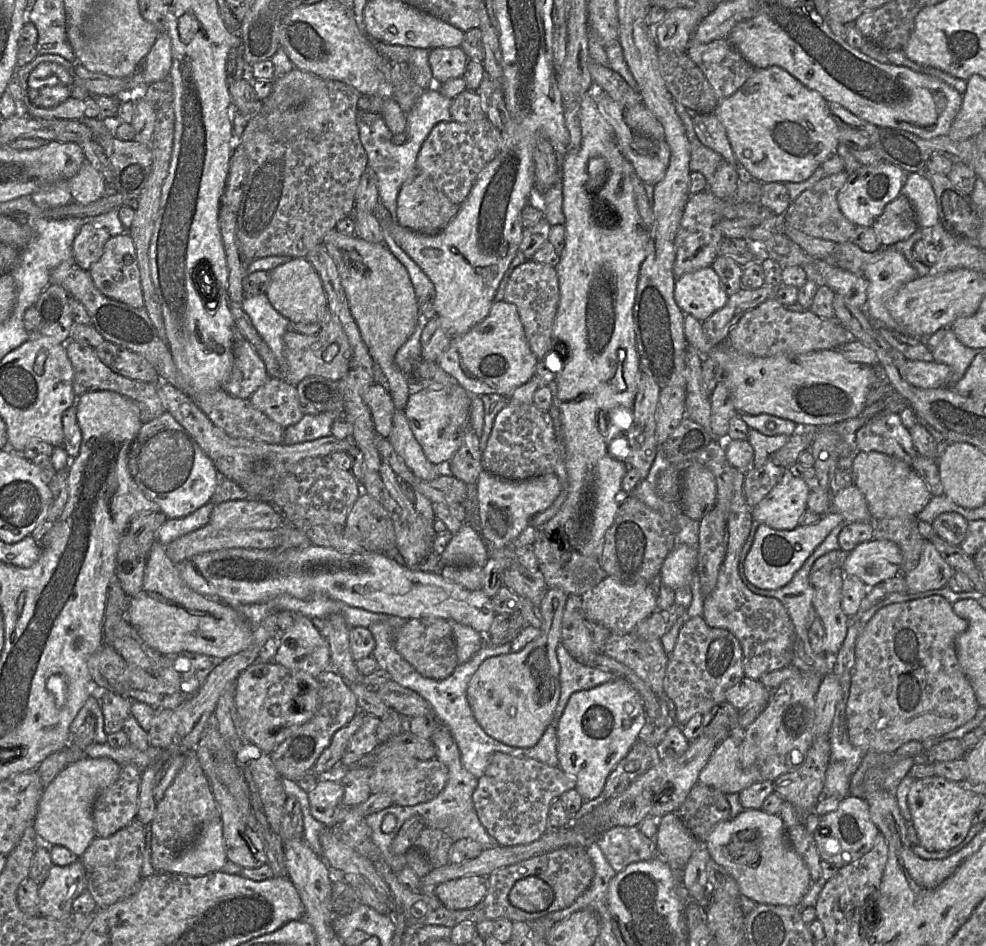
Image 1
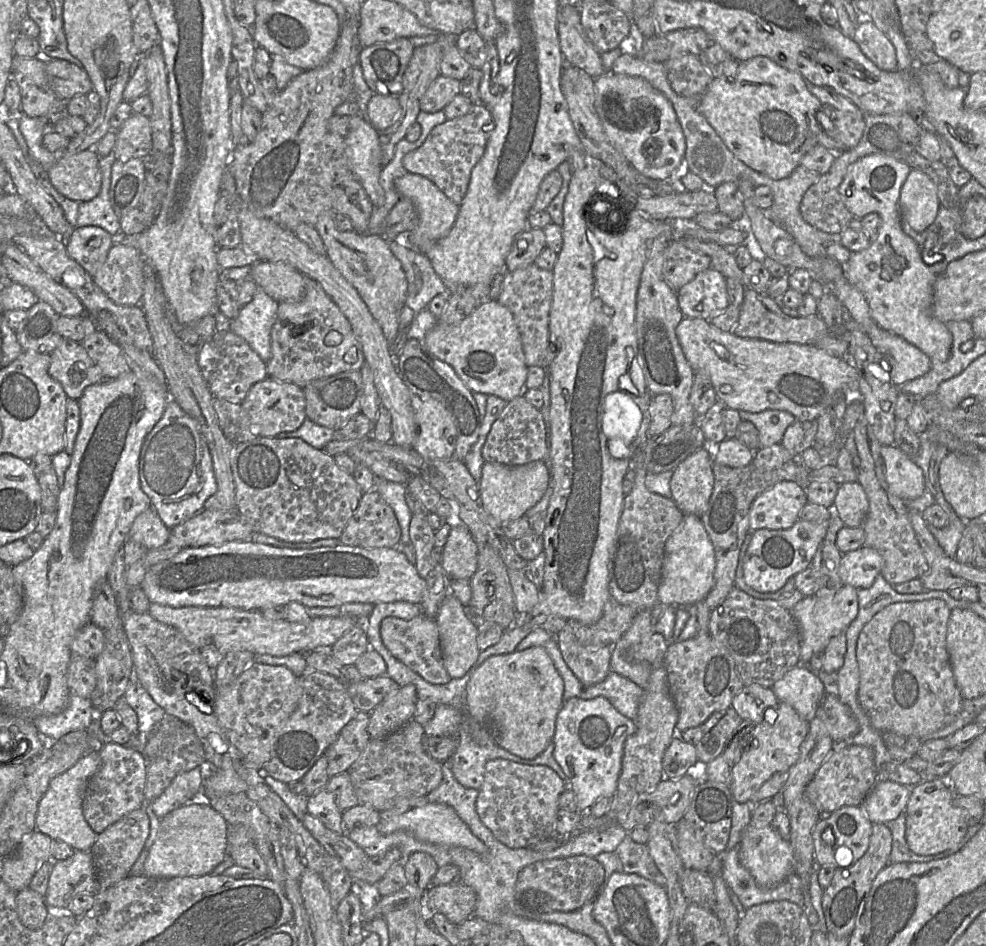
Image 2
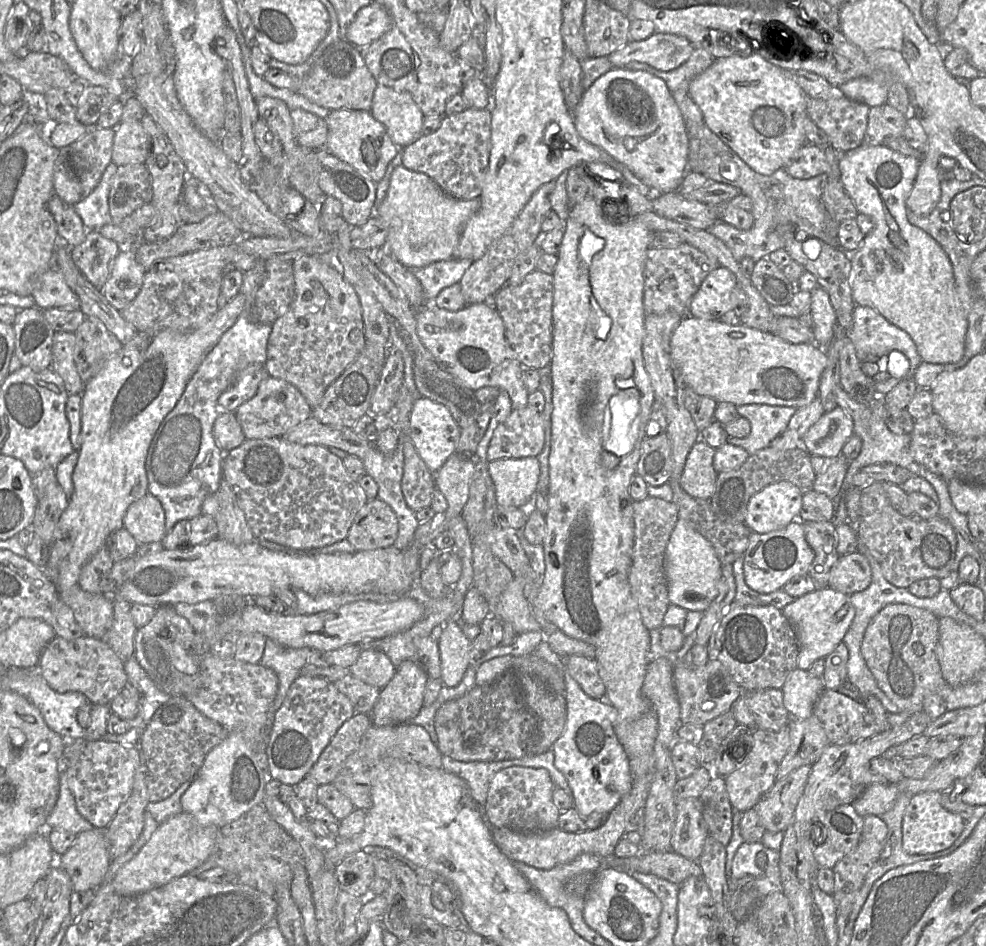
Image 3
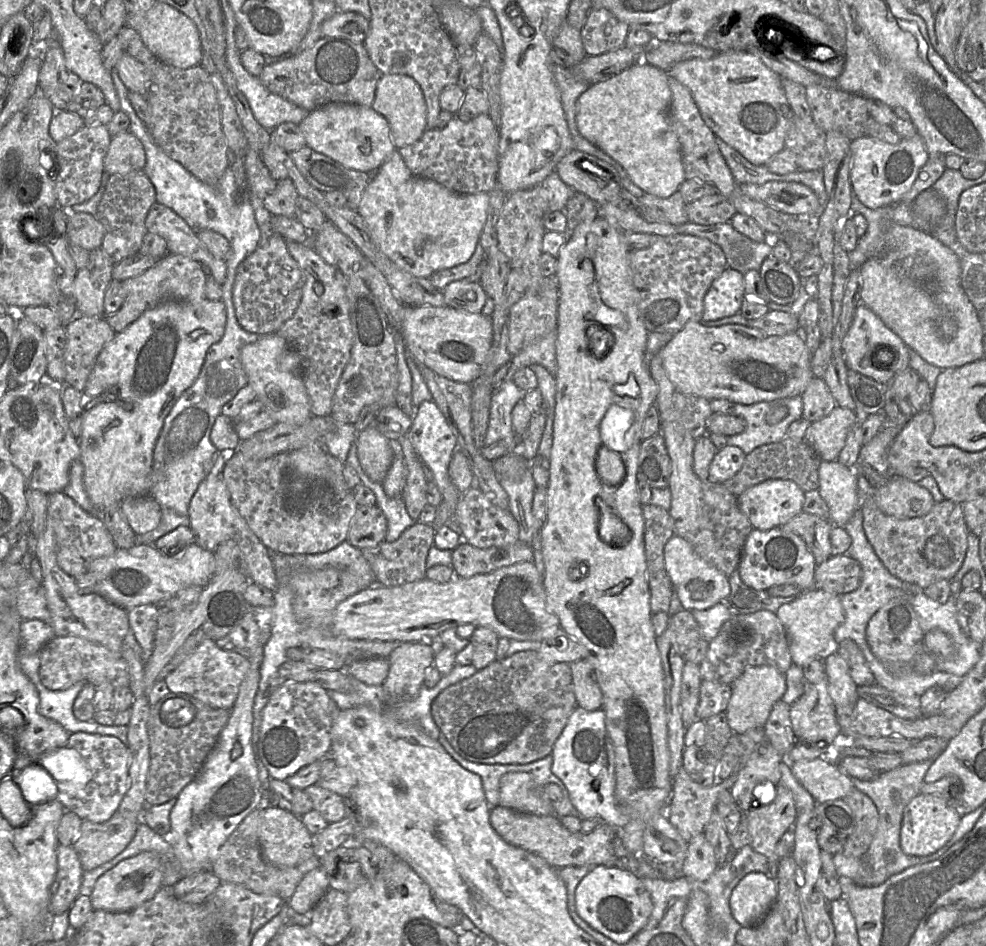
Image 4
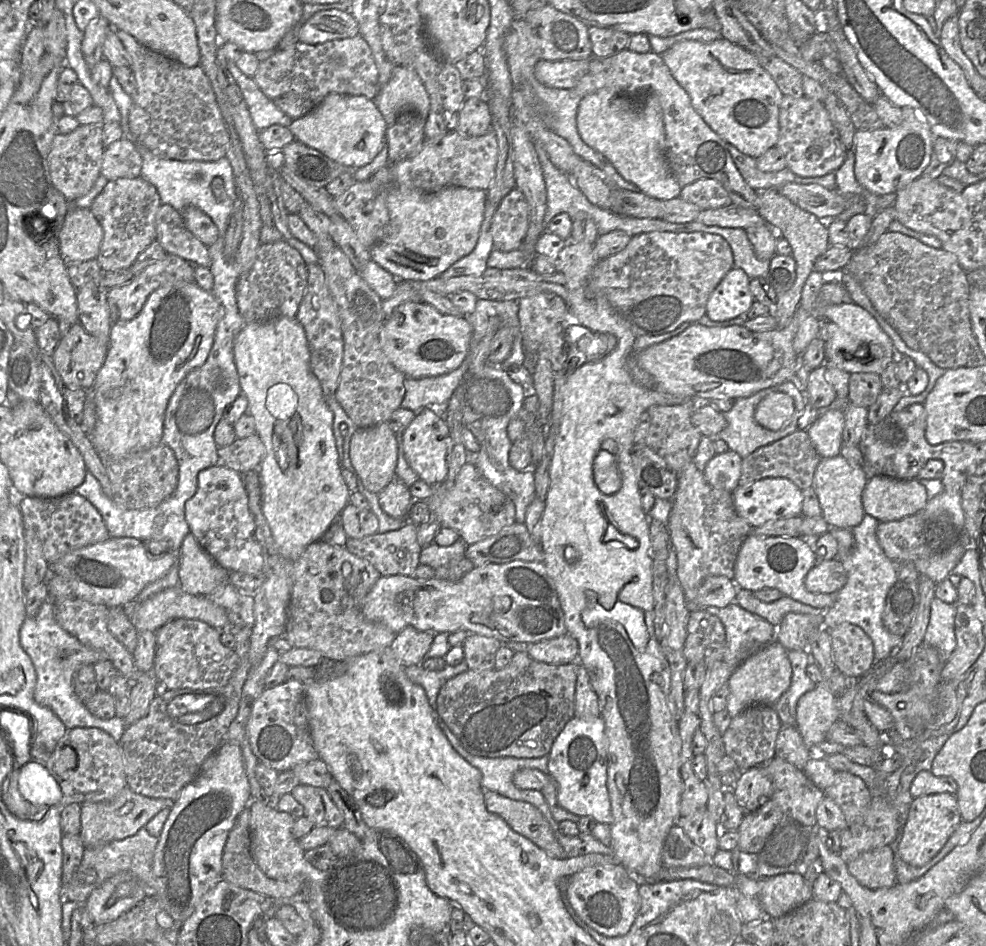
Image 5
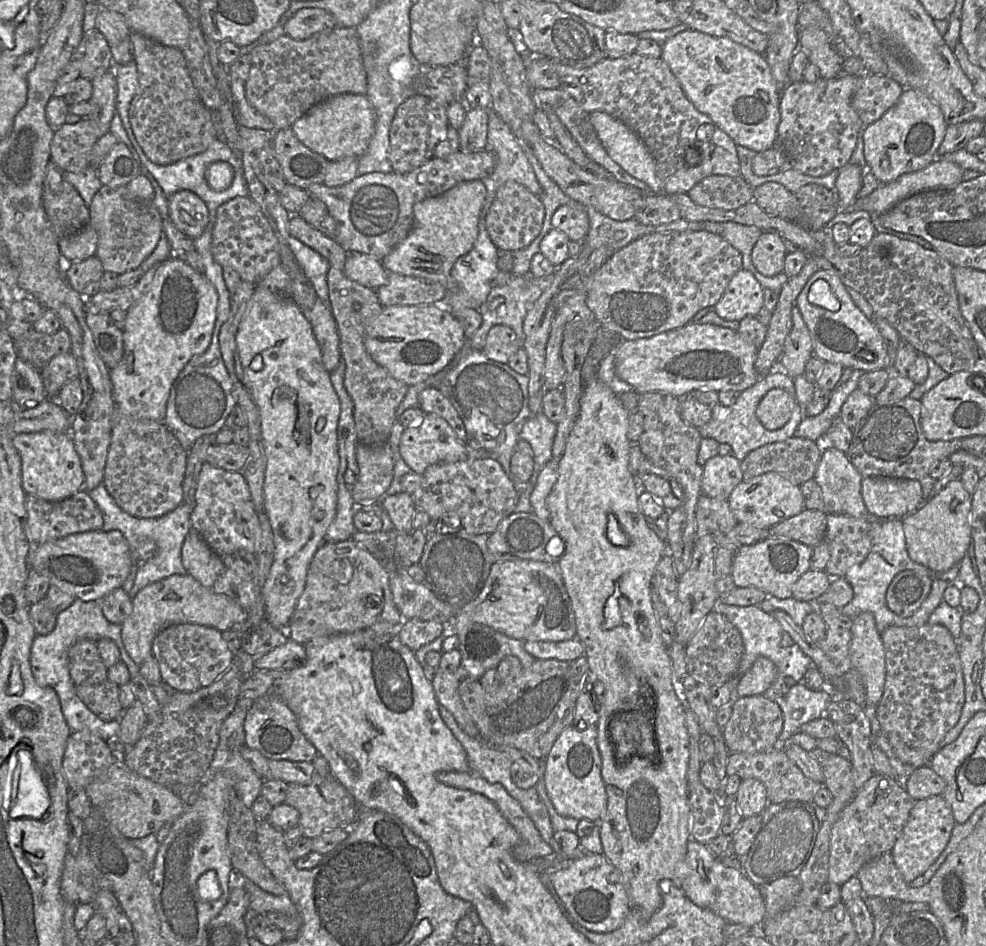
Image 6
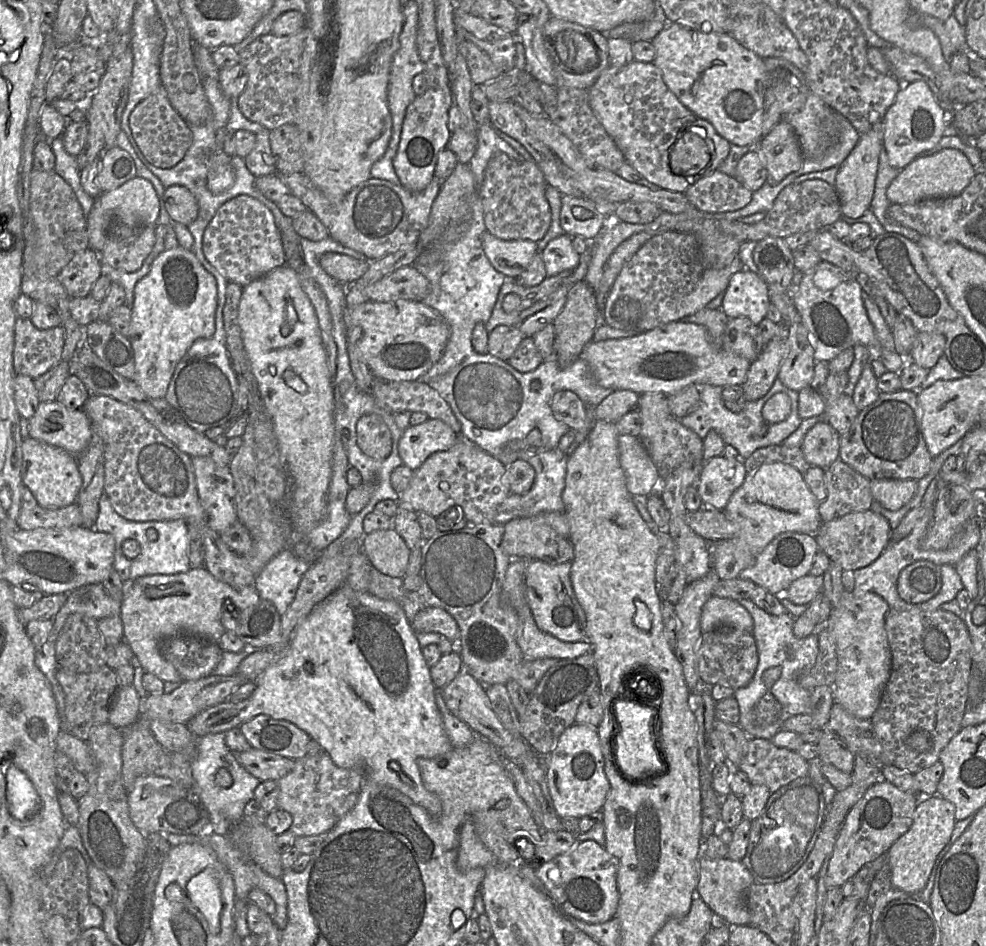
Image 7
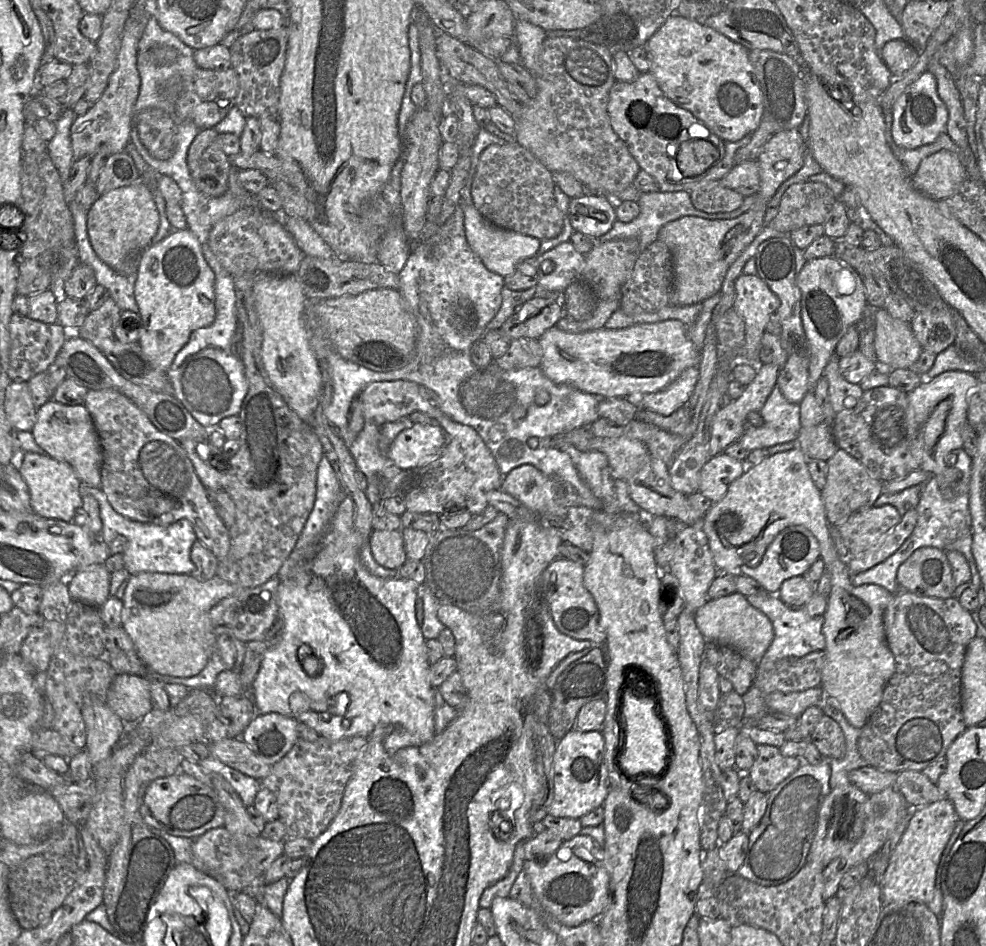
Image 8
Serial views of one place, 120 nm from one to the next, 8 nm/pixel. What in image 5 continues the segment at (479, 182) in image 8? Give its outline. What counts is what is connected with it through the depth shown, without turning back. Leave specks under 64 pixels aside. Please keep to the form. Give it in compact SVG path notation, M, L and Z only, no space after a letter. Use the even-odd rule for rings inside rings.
M517 187L500 202L491 220L494 248L503 251L519 249L529 228L529 205Z

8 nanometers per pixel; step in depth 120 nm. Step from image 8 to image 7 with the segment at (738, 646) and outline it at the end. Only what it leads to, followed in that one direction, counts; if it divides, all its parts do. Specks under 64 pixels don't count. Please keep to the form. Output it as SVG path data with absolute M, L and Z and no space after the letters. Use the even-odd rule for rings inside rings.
M712 595L702 607L700 627L702 633L723 627L751 633L753 619L738 601Z

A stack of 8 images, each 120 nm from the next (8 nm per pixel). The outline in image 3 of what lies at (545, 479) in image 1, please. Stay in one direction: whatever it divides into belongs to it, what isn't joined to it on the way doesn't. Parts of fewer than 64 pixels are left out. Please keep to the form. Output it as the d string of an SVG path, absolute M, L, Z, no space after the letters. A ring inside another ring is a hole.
M537 457L500 458L488 462L500 506L522 507L536 492L540 476Z

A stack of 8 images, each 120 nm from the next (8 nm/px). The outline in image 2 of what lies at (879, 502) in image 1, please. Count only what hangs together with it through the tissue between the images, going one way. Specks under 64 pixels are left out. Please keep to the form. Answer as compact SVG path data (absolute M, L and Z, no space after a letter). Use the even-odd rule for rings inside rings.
M894 445L882 446L880 452L885 467L885 478L893 494L905 502L920 497L926 490L922 469Z

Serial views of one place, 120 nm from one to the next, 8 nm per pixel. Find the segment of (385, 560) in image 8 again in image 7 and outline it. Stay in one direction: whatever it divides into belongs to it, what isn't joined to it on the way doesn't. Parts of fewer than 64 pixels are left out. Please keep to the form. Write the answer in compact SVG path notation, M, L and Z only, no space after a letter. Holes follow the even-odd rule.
M392 527L364 534L361 544L372 566L381 573L396 578L406 575L410 550Z

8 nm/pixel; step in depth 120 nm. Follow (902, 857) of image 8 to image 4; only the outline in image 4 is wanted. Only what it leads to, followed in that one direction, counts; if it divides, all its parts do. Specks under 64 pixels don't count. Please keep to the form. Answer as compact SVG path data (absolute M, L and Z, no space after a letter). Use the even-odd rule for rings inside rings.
M920 793L904 809L900 832L902 851L912 856L927 856L943 847L954 835L962 815L950 807L942 798Z

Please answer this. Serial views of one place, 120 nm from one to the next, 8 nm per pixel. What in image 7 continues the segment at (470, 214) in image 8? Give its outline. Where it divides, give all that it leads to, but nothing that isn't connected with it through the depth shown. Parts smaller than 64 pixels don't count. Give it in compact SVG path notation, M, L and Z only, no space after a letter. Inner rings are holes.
M488 230L482 235L482 246L493 267L510 277L521 274L537 253L535 241L502 240Z

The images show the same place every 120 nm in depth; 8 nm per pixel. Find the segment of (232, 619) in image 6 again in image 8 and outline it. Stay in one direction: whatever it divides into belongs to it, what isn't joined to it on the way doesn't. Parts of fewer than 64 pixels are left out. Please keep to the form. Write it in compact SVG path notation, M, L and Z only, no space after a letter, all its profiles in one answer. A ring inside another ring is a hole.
M141 572L131 575L122 598L122 627L134 644L134 650L143 664L161 675L191 677L201 672L214 648L218 636L212 628L210 609L222 599L235 595L244 589L231 584L218 575L205 581L191 574L166 574Z

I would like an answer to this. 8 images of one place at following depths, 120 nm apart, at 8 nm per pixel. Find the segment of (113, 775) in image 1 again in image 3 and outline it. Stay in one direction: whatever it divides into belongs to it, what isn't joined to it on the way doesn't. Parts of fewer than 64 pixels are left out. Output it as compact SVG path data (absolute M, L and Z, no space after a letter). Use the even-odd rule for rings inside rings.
M61 770L59 776L59 796L57 803L46 820L46 829L62 829L78 835L93 826L78 812L74 796L68 786L68 773Z

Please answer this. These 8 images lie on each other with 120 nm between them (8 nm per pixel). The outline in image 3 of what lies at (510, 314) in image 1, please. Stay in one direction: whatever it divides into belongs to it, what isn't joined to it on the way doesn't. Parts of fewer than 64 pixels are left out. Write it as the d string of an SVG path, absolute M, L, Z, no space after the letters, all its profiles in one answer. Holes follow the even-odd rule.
M483 302L449 311L426 303L420 309L416 314L417 334L442 369L472 390L494 386L507 392L512 409L528 405L529 391L523 381L523 365L506 338L504 322L496 307Z

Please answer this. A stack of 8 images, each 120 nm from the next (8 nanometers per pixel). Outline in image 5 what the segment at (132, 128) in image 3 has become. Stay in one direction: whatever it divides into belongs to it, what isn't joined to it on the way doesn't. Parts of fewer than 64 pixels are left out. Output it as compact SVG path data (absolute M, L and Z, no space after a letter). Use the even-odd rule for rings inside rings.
M126 138L110 144L103 155L101 175L108 181L141 176L142 156L136 145Z

